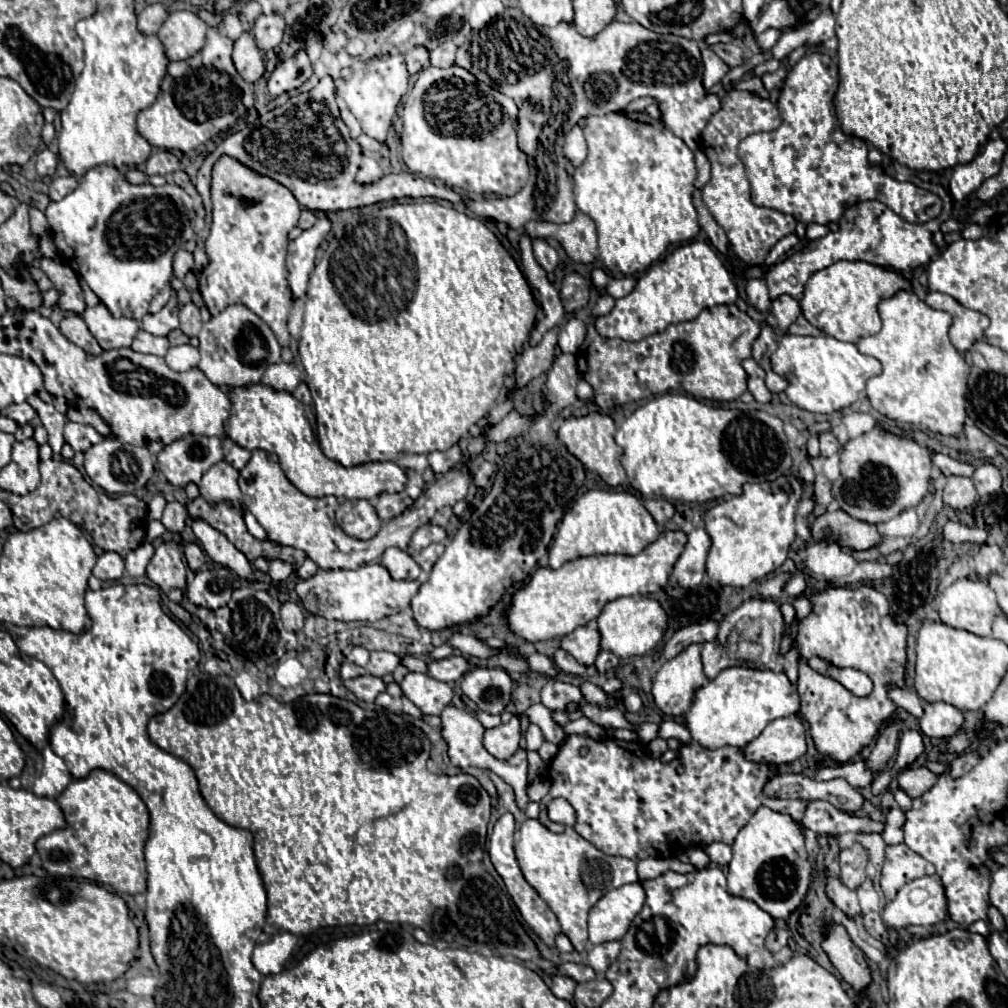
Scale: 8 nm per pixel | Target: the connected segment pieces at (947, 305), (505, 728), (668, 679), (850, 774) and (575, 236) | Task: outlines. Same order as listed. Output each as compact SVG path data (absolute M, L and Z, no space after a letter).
M930 291L926 295L926 305L952 315L954 321L950 327L950 341L960 353L966 353L976 341L984 339L984 331L990 325L986 315L966 309L954 297L946 293L936 293L936 291L934 293Z
M512 717L506 725L486 729L484 747L496 759L508 759L516 753L520 743L520 719Z
M692 643L676 657L668 659L654 677L652 695L656 705L666 715L682 715L694 699L694 689L704 685L708 679L702 671L700 645Z
M854 761L854 763L846 763L846 765L830 765L830 767L820 769L816 775L816 781L830 781L836 777L844 777L854 787L870 787L874 773L870 769L866 769L864 761Z
M578 213L574 221L566 225L528 221L526 233L532 239L554 237L564 247L566 255L576 263L596 261L598 243L596 243L594 221L590 221L590 217L582 217L582 213Z

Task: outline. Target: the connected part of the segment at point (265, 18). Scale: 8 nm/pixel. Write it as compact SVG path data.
M278 13L272 15L258 15L254 21L252 35L256 37L256 43L260 49L270 51L274 49L284 35L284 17Z

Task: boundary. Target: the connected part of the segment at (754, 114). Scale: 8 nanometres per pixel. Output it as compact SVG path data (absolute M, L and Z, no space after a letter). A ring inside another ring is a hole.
M728 89L726 95L720 99L720 111L716 111L708 125L702 131L702 151L706 153L712 165L712 177L702 189L702 199L716 219L716 223L726 231L730 249L748 265L762 265L770 249L786 235L794 233L796 219L792 215L780 213L776 209L758 207L750 199L750 183L744 177L744 165L738 159L738 143L760 131L774 131L780 127L782 119L774 103L762 99L748 91Z

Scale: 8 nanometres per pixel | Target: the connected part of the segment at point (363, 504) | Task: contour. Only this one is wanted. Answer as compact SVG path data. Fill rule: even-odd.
M368 501L342 503L336 511L335 519L346 535L362 541L372 539L382 527L382 521L376 509Z

